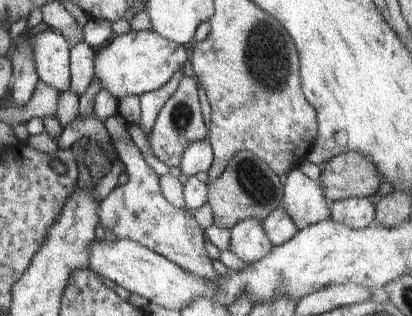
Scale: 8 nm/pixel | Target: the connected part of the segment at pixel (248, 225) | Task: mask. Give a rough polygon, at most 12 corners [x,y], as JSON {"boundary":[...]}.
{"boundary":[[246,218],[230,229],[230,248],[252,262],[272,252],[263,220]]}

